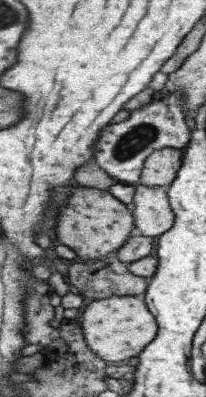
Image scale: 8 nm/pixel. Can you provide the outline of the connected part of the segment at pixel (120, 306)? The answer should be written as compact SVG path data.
M113 296L95 300L84 310L83 322L86 339L93 352L105 358L110 364L122 364L139 353L153 340L157 332L155 316L151 314L145 300L139 296Z

